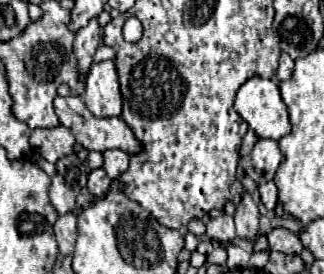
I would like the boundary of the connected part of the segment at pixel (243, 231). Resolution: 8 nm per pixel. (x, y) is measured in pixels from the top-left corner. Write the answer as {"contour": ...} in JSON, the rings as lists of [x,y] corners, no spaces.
{"contour":[[[244,193],[242,197],[242,203],[236,207],[236,215],[234,215],[234,221],[236,221],[236,235],[240,239],[254,239],[258,235],[258,207],[256,203],[252,201],[252,197],[248,193]]]}

